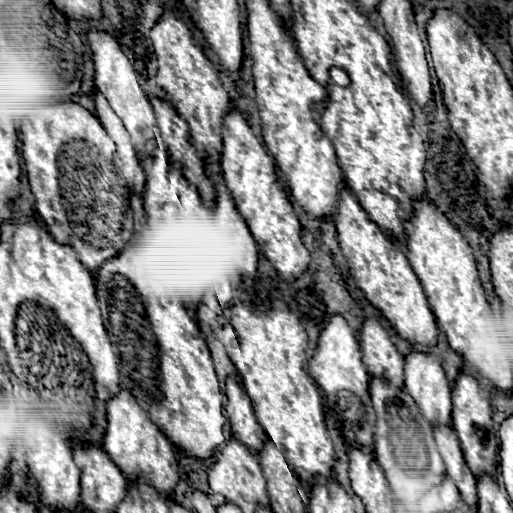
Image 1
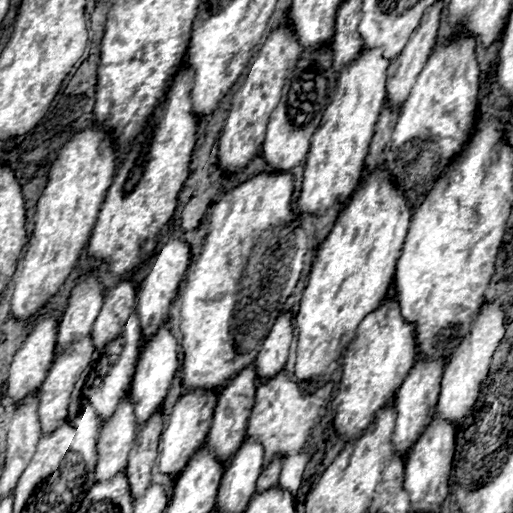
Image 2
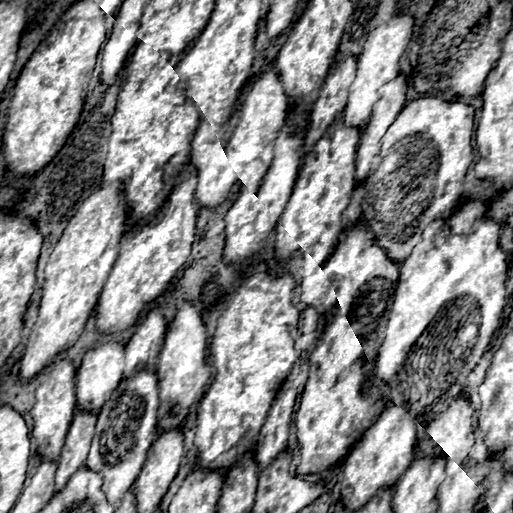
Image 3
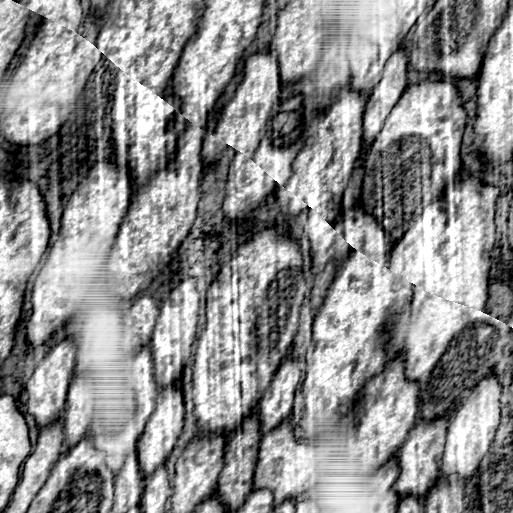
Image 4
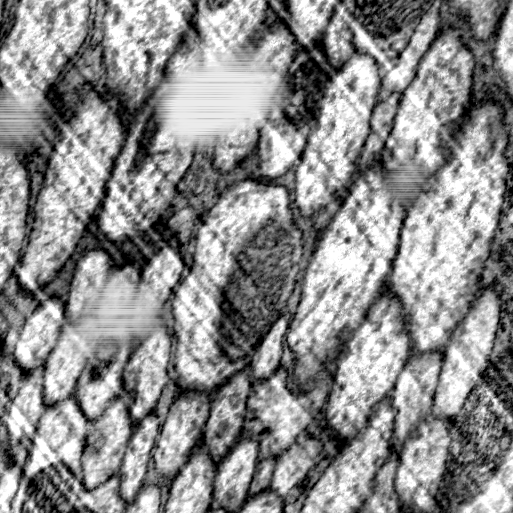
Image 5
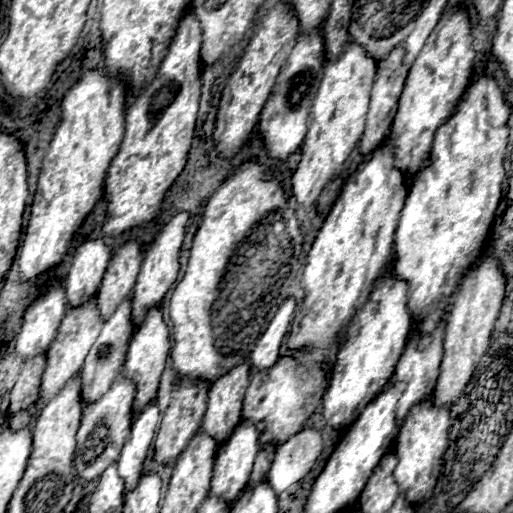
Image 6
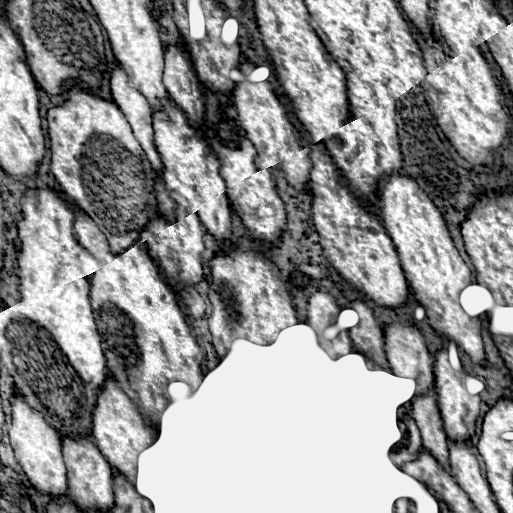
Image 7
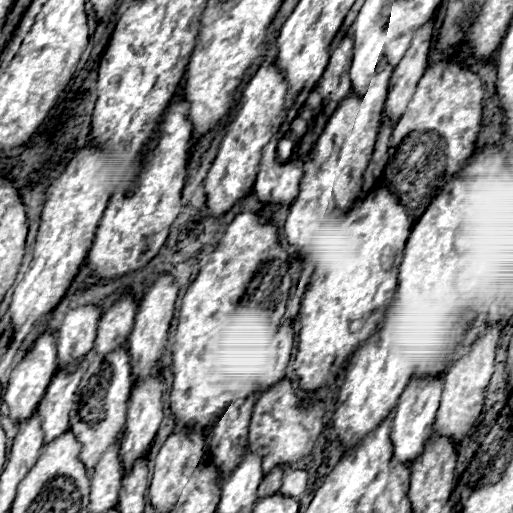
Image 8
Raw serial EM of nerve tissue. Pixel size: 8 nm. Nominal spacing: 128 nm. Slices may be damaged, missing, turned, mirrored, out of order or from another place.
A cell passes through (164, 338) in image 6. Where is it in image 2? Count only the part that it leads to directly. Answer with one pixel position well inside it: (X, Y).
(158, 361)

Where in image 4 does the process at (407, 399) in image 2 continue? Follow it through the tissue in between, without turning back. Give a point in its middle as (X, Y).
(421, 458)

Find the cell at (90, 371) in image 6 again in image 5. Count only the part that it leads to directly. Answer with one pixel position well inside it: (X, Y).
(102, 381)

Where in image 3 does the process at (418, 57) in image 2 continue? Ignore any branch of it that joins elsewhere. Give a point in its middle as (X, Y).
(393, 96)

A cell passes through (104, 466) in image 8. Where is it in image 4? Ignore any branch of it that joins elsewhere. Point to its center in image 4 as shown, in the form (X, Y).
(129, 486)

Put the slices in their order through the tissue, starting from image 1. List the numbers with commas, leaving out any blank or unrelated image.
1, 3, 7, 4, 8, 2, 5, 6

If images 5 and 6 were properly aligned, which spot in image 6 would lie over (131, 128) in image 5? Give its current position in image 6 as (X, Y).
(131, 128)

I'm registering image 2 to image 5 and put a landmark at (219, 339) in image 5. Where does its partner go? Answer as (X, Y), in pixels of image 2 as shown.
(225, 326)

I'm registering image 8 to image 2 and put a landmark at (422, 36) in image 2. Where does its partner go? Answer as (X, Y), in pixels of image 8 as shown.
(422, 34)

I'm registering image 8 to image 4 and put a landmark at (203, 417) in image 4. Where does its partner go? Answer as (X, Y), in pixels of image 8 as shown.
(183, 424)

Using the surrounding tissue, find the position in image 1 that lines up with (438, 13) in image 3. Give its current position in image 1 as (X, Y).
(58, 13)

